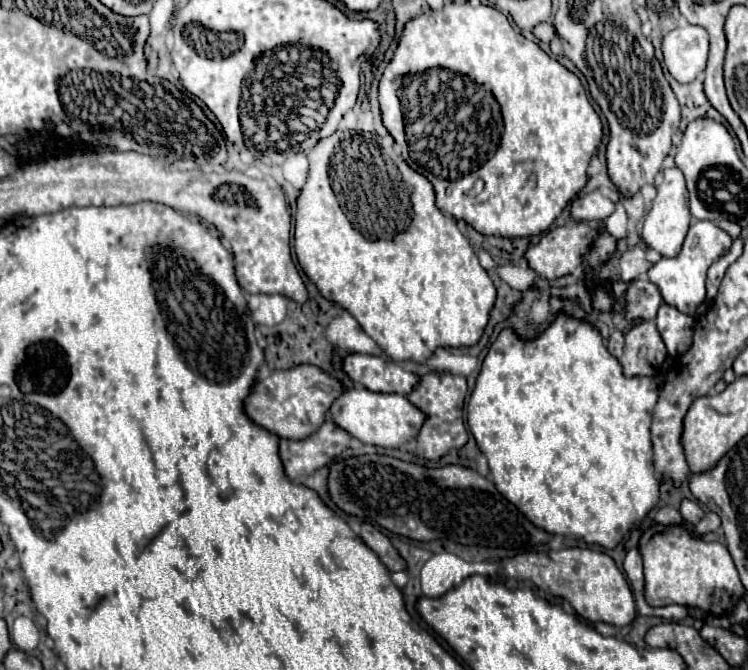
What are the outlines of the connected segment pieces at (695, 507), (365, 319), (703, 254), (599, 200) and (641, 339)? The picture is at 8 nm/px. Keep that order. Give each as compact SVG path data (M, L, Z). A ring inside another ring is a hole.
M682 499L682 505L680 505L680 513L682 513L682 517L684 517L684 521L686 523L692 523L692 525L696 525L702 517L704 517L704 511L702 511L702 507L696 503L696 501L692 501L692 499Z
M334 133L326 139L320 139L308 153L310 169L308 169L308 179L304 187L300 189L300 195L296 197L296 215L294 215L294 251L300 267L308 275L308 279L318 287L324 299L332 301L334 305L348 309L352 317L360 323L364 333L372 337L390 359L394 361L414 361L414 363L424 363L434 349L438 347L470 347L476 345L478 339L484 333L484 327L488 323L490 309L496 301L496 287L492 285L492 279L488 277L486 269L478 263L476 253L472 251L472 245L466 235L456 227L456 221L446 217L436 205L434 205L434 187L430 181L416 173L396 151L392 145L386 145L386 141L372 133L372 135L362 135L362 133Z
M692 221L680 255L662 257L658 263L654 263L648 269L648 279L660 289L660 293L662 293L662 297L668 305L676 307L684 315L694 315L696 309L700 307L700 303L706 297L704 281L706 281L708 267L714 261L718 261L720 255L728 253L730 245L732 245L730 235L724 229L720 229L716 223L712 223L712 221Z
M592 191L586 195L580 195L572 201L572 217L576 221L586 221L586 223L594 223L600 221L604 217L608 217L614 211L614 201L604 197L600 191Z
M640 321L626 333L624 355L620 365L626 377L648 375L654 377L666 359L666 345L656 331L654 321Z

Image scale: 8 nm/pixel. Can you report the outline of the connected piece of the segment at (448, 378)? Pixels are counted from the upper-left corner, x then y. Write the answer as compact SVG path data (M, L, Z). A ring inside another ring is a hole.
M426 373L420 377L418 389L414 389L408 399L420 407L426 413L426 423L422 425L418 439L416 439L416 453L430 459L438 461L448 449L460 449L468 441L468 433L464 427L462 419L462 407L464 407L464 397L466 397L468 385L466 377L452 375L452 373Z

